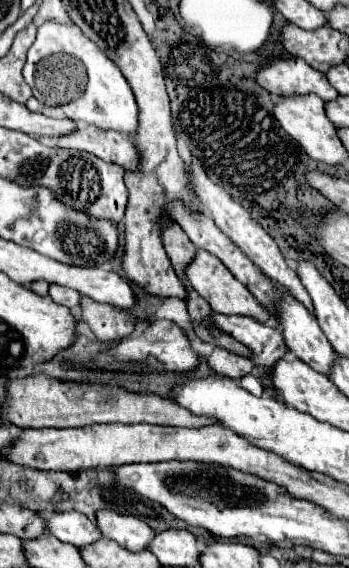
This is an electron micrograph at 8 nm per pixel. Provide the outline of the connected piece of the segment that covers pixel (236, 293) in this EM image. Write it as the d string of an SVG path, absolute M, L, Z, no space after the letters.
M197 249L191 265L187 265L187 269L183 269L187 281L191 283L191 287L211 305L211 309L215 313L225 313L225 315L249 315L261 323L267 323L269 319L269 311L259 303L255 301L255 297L249 293L249 289L245 285L239 285L239 281L235 281L235 277L231 277L231 273L227 273L227 269L223 269L223 263L203 251L203 249Z

